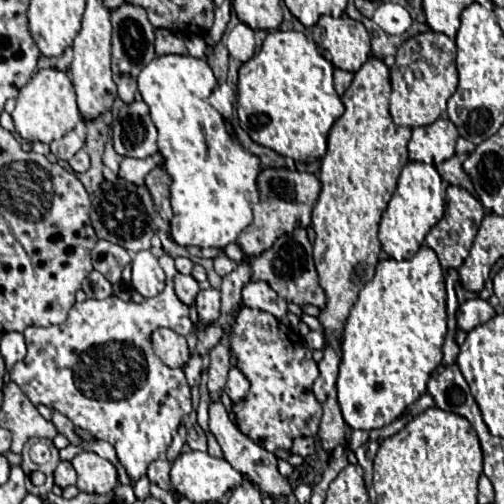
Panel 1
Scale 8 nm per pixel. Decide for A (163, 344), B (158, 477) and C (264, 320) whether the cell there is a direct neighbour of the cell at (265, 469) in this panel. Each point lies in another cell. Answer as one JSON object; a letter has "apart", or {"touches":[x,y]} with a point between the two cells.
{"A":"apart","B":"apart","C":{"touches":[256,442]}}

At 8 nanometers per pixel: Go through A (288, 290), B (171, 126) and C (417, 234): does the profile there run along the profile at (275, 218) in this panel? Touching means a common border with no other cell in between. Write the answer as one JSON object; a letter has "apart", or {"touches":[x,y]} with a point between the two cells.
{"A":{"touches":[275,240]},"B":{"touches":[252,205]},"C":"apart"}

